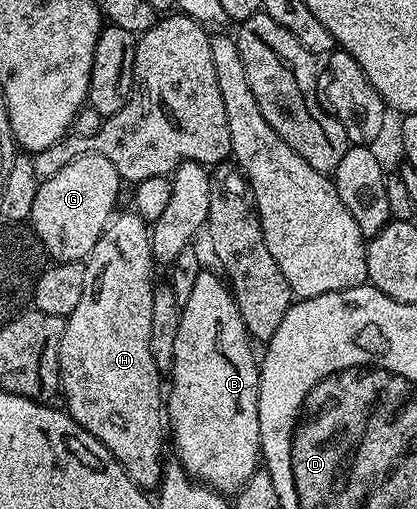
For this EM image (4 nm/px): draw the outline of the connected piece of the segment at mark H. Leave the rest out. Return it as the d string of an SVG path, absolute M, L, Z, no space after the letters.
M117 213L89 252L84 267L84 287L78 308L68 315L60 341L60 390L66 412L86 432L90 432L122 464L122 468L145 492L159 487L166 457L166 418L162 413L160 369L150 356L150 312L152 311L152 235L149 223L139 214Z

